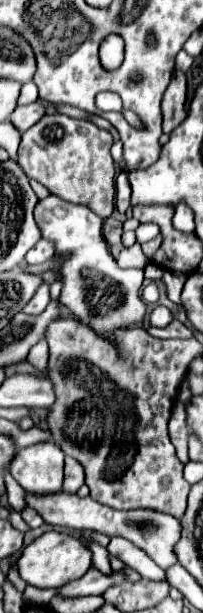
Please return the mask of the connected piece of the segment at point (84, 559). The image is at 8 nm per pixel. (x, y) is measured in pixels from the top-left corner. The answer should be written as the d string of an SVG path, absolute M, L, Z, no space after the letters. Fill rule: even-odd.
M45 532L43 536L35 538L29 546L23 548L21 558L19 558L19 574L21 578L37 588L61 588L65 584L69 584L71 580L81 578L91 566L93 554L87 548L87 544L69 534L69 532Z

